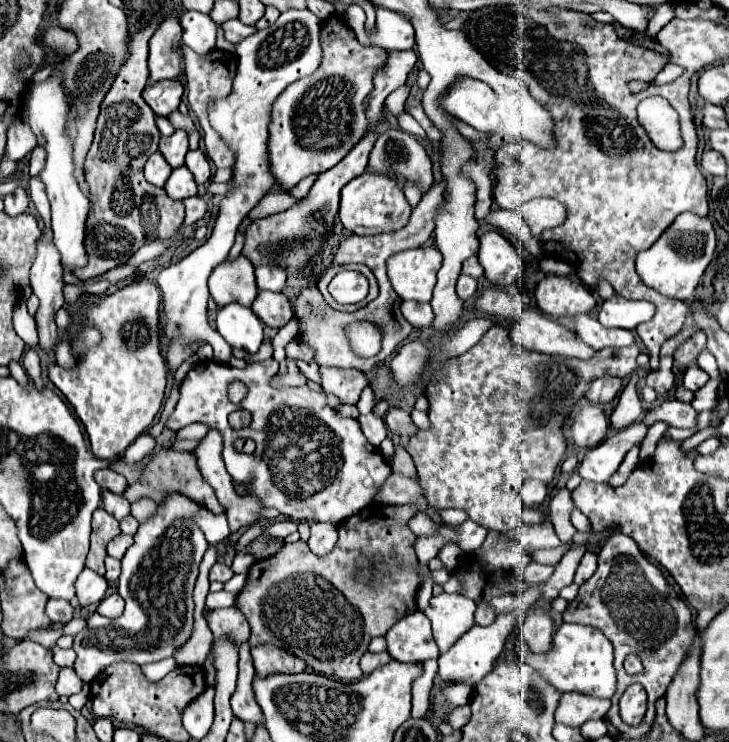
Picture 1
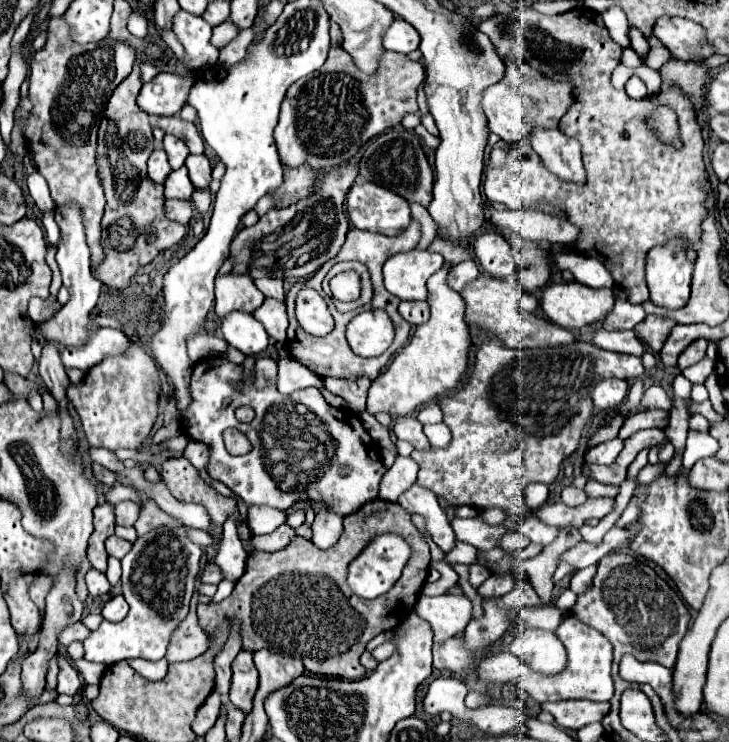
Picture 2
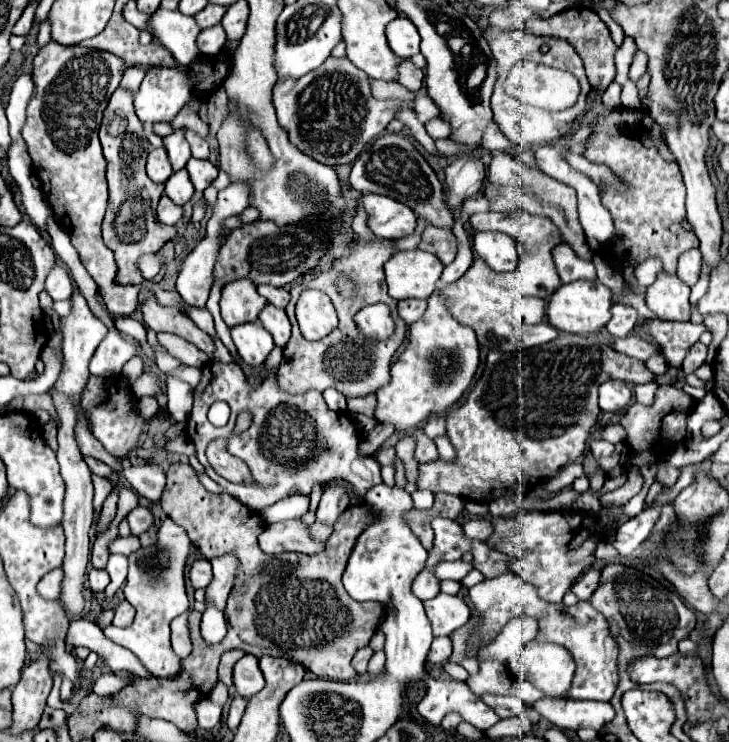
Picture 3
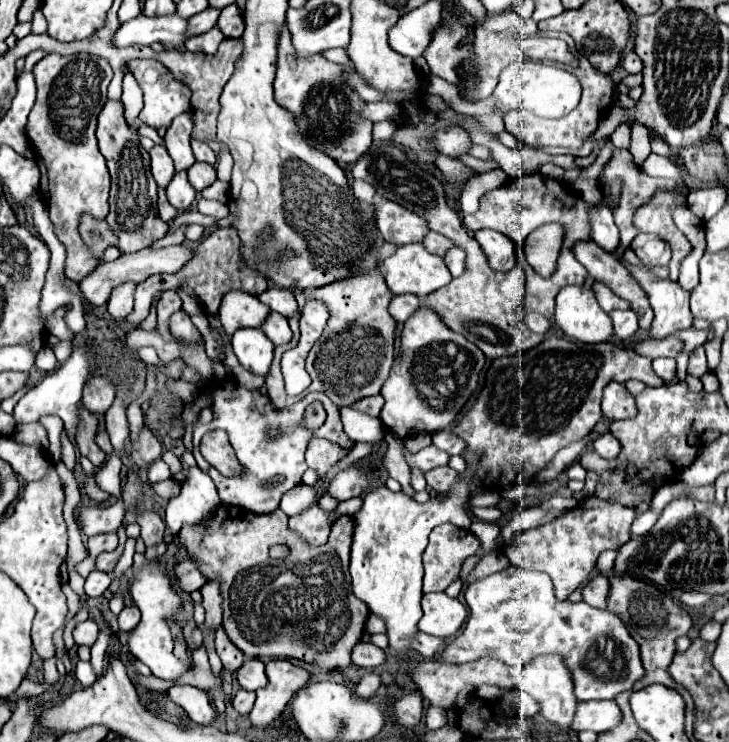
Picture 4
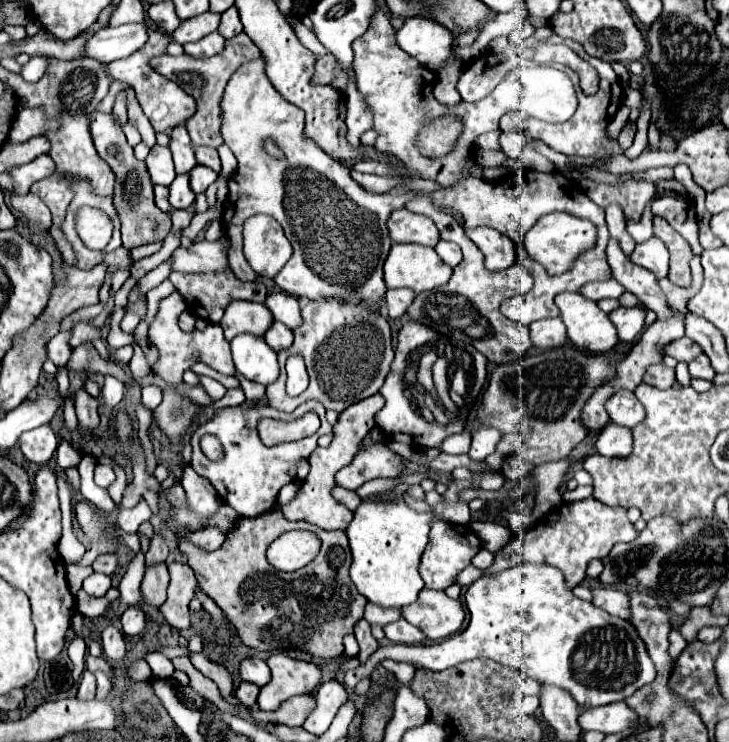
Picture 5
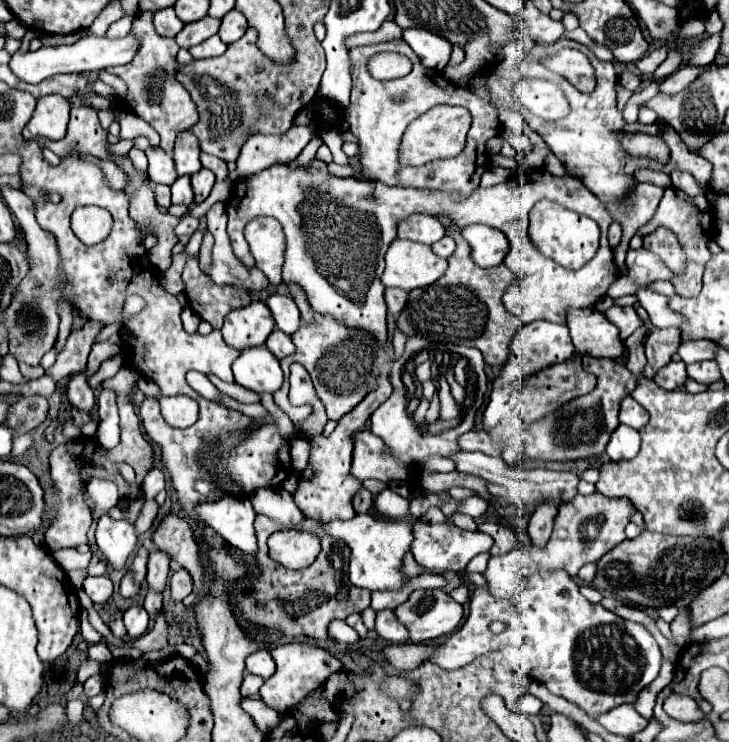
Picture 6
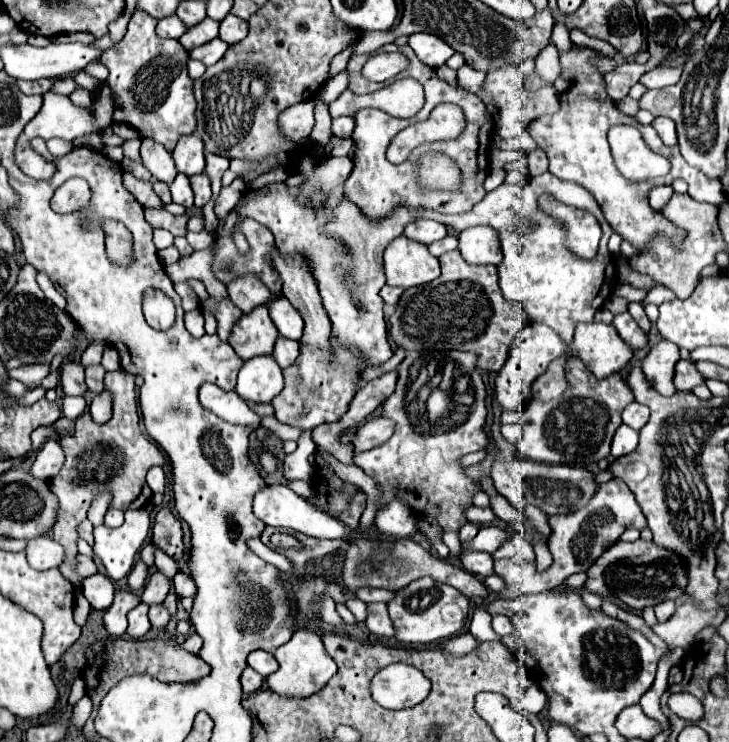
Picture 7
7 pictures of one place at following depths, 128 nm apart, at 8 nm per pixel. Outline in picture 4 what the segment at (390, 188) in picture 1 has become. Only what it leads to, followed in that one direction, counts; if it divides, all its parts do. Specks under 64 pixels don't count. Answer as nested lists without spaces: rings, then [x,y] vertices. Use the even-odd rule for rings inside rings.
[[[394,202],[380,204],[376,208],[376,220],[378,220],[378,230],[384,236],[384,240],[396,246],[422,242],[424,236],[430,232],[428,222],[422,216],[408,212],[406,208]]]

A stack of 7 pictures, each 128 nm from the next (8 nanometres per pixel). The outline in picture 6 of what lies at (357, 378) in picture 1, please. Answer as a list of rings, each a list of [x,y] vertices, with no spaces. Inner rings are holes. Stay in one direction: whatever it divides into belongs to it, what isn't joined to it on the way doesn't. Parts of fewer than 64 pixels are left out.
[[[382,374],[378,380],[378,388],[372,390],[352,412],[340,418],[338,426],[330,436],[316,436],[316,440],[310,442],[310,464],[312,464],[312,476],[310,484],[300,484],[300,488],[294,494],[296,504],[300,510],[314,520],[350,520],[356,512],[352,508],[352,498],[354,494],[362,488],[362,482],[356,480],[350,472],[350,462],[352,462],[352,448],[354,448],[354,434],[364,430],[368,424],[368,418],[372,412],[392,394],[392,384],[388,380],[388,374]]]

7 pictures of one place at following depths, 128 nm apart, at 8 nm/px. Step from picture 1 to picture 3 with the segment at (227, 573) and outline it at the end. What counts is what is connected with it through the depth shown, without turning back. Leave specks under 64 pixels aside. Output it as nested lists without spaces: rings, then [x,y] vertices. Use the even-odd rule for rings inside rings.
[[[194,560],[188,574],[194,588],[206,588],[212,580],[212,566],[208,560]]]

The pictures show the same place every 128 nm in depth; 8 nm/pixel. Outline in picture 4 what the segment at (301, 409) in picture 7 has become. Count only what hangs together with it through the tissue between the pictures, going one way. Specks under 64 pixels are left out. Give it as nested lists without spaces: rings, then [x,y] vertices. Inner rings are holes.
[[[380,270],[366,272],[362,276],[346,278],[342,282],[332,282],[322,288],[314,290],[304,290],[296,294],[296,300],[300,308],[308,300],[320,300],[322,304],[328,306],[330,318],[324,328],[324,334],[320,340],[312,346],[308,360],[306,360],[306,370],[312,376],[312,386],[308,386],[306,392],[300,396],[288,396],[284,390],[284,380],[280,372],[280,358],[288,348],[294,348],[298,342],[298,316],[292,316],[290,328],[294,332],[294,340],[284,346],[274,348],[274,362],[272,370],[266,376],[266,388],[268,388],[268,398],[272,400],[274,408],[288,408],[302,400],[308,392],[324,392],[338,408],[352,406],[356,400],[362,400],[366,396],[374,396],[380,392],[382,384],[388,378],[390,366],[394,362],[394,330],[396,330],[396,320],[388,314],[388,304],[390,304],[392,292],[388,290]]]

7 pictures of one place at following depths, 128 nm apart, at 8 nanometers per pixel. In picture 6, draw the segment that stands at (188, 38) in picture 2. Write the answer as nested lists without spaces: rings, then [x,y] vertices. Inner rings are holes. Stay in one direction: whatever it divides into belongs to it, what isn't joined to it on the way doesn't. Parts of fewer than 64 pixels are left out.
[[[128,34],[126,38],[118,38],[118,40],[108,40],[106,36],[86,36],[80,38],[76,44],[70,46],[44,46],[36,52],[28,50],[28,52],[16,52],[10,58],[10,70],[28,84],[38,84],[44,78],[50,78],[54,74],[84,74],[84,72],[98,72],[110,66],[120,66],[120,64],[128,64],[132,60],[132,56],[138,50],[138,40]]]

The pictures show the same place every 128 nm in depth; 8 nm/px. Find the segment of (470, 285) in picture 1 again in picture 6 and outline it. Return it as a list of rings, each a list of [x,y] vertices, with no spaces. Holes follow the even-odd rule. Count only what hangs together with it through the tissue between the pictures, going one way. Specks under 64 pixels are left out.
[[[444,236],[442,240],[438,240],[438,242],[432,246],[432,252],[438,254],[438,256],[442,256],[442,258],[452,256],[454,250],[456,250],[456,242],[454,242],[452,236]]]

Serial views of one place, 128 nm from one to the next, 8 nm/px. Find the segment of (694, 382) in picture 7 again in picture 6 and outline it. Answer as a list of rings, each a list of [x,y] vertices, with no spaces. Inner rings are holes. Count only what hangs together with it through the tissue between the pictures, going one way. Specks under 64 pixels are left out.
[[[680,360],[680,362],[670,362],[666,368],[662,368],[658,374],[656,374],[656,384],[662,386],[664,390],[676,390],[676,388],[682,388],[684,386],[684,380],[688,380],[688,374],[686,374],[686,364]]]

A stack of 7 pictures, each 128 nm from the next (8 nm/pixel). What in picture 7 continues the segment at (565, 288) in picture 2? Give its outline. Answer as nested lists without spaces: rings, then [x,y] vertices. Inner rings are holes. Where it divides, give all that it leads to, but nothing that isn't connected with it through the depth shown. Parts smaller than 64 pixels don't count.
[[[592,322],[576,326],[576,334],[566,356],[580,358],[596,378],[604,378],[610,376],[610,372],[624,370],[634,352],[624,344],[624,340],[620,340],[612,324]]]

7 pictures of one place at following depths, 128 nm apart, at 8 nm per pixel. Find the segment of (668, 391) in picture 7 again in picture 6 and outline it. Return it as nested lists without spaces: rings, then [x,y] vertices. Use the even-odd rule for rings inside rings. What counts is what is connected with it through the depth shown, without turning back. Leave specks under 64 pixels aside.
[[[652,330],[644,342],[648,364],[644,368],[646,378],[654,378],[660,368],[664,368],[672,354],[680,346],[680,332],[678,330]]]

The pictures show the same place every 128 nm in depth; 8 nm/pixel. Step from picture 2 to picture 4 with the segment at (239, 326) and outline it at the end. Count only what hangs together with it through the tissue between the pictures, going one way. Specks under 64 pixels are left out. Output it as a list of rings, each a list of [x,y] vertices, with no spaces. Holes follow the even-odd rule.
[[[260,328],[236,330],[230,344],[232,344],[232,350],[234,350],[238,362],[248,372],[258,374],[258,376],[266,376],[270,372],[274,344],[266,338],[266,334]]]

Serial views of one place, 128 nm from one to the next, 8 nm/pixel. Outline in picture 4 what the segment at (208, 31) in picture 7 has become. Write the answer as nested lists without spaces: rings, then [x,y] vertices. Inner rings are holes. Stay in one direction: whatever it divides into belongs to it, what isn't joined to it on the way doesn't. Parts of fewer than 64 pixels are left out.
[[[206,8],[204,12],[198,12],[196,16],[188,18],[188,38],[200,36],[200,34],[212,30],[218,22],[218,14],[220,14],[218,8]]]

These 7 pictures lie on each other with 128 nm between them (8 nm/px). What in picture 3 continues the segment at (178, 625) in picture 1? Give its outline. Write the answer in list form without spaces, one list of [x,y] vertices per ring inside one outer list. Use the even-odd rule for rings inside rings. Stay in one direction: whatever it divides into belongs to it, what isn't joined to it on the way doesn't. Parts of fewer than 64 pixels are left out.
[[[164,520],[158,530],[158,546],[140,548],[138,552],[130,554],[130,570],[124,586],[124,596],[136,608],[134,624],[128,628],[104,628],[104,634],[112,642],[132,650],[156,678],[172,678],[176,676],[176,672],[180,672],[182,660],[170,646],[170,622],[188,610],[184,566],[190,554],[190,546],[190,538],[186,536],[186,532],[182,532],[180,526],[176,526],[172,520]]]

